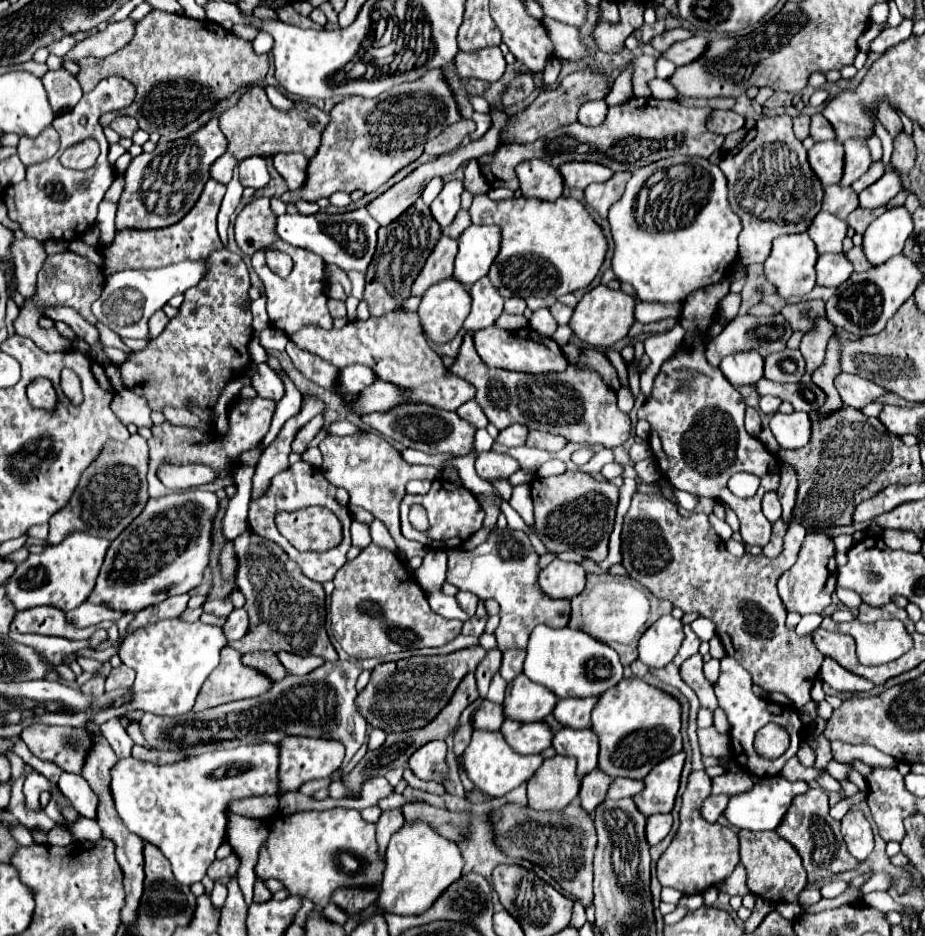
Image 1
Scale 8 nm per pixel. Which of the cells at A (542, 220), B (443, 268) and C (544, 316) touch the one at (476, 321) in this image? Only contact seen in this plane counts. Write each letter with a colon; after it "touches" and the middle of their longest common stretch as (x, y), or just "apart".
A: touches (495, 287)
B: apart
C: apart

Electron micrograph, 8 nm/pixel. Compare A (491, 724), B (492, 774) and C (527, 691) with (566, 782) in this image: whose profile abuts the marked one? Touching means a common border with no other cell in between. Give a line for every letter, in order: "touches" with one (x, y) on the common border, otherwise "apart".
A: apart
B: touches (536, 771)
C: apart

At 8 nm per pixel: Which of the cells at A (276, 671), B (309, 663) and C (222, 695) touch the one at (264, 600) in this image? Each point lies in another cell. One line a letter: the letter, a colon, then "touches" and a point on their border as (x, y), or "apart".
A: touches (260, 650)
B: touches (302, 656)
C: touches (234, 648)

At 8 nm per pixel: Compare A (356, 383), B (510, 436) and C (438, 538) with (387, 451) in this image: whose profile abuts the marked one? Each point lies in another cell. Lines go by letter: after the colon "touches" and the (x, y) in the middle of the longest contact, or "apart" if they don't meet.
A: apart
B: apart
C: touches (401, 528)

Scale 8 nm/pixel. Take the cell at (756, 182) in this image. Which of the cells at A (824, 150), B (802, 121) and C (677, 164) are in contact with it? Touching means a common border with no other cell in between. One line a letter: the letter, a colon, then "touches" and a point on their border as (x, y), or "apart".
A: touches (813, 170)
B: touches (793, 130)
C: touches (732, 209)

